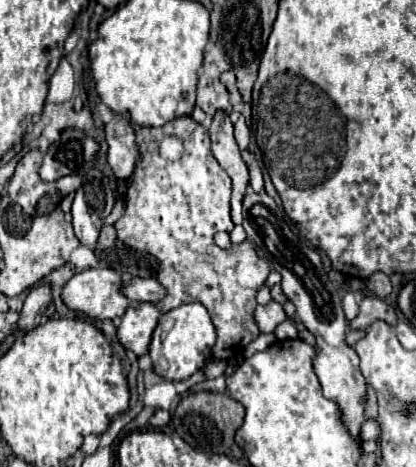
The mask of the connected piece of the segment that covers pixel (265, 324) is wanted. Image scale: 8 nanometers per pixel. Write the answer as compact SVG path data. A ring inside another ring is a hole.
M270 301L266 305L258 305L254 317L256 317L256 323L258 323L258 327L260 327L262 333L274 333L274 329L282 321L288 319L286 313L284 313L284 309L282 309L282 305L276 303L276 301Z

